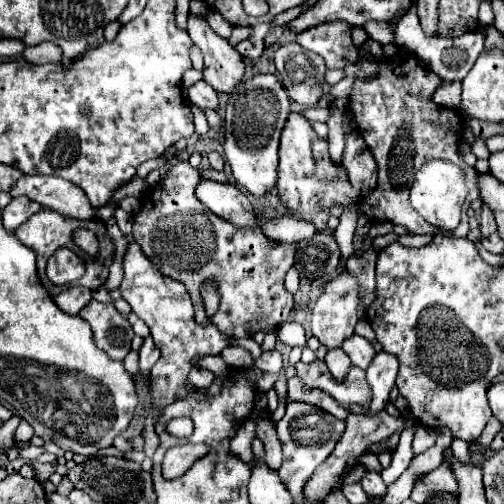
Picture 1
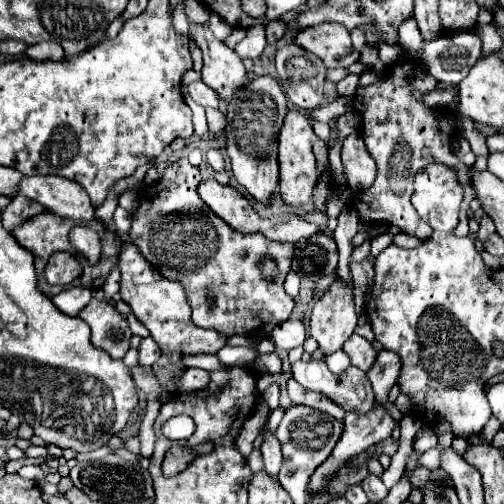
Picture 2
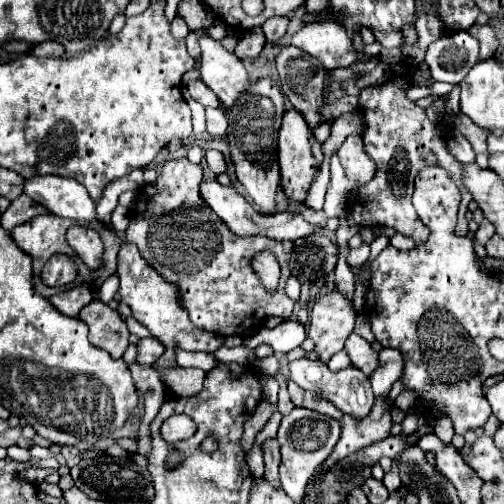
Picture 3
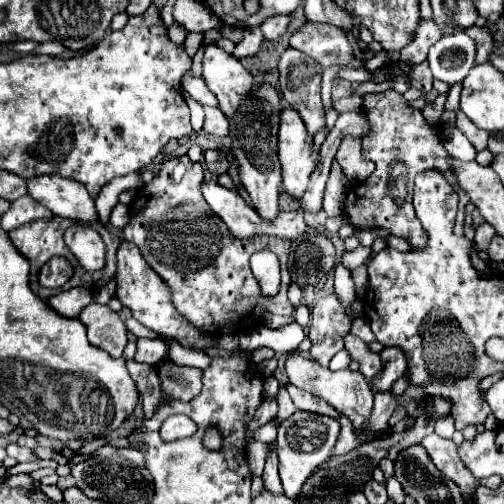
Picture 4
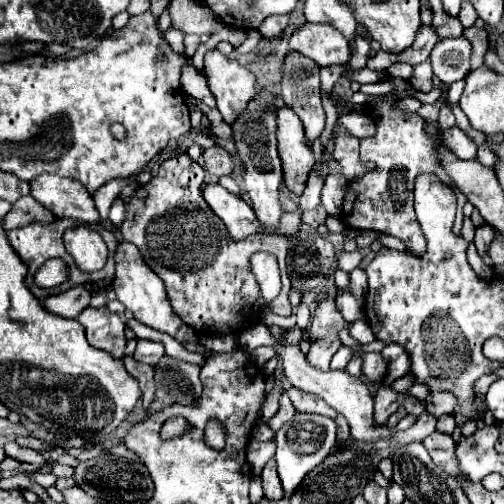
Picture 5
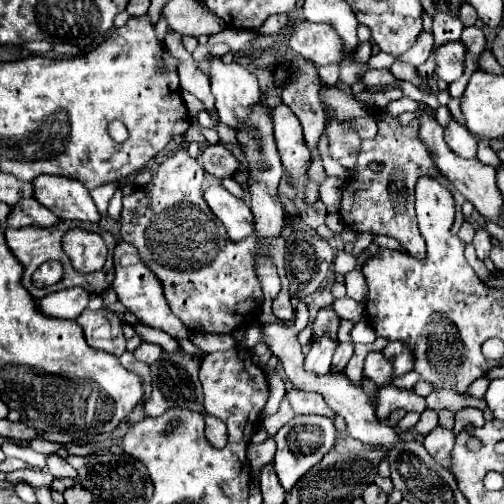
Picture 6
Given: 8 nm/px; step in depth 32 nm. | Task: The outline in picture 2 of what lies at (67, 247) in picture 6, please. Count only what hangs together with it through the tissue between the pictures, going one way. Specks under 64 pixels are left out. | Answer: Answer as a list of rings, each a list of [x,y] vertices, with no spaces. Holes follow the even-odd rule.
[[[74,226],[70,232],[70,242],[76,246],[78,252],[82,252],[86,256],[86,260],[90,264],[96,264],[102,252],[100,246],[100,238],[96,232],[92,232],[92,228],[88,226]]]

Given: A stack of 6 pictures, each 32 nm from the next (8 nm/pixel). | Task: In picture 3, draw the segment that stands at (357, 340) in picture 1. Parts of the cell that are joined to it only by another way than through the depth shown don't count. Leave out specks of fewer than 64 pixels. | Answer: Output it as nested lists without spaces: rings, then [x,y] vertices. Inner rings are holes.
[[[352,333],[348,336],[344,350],[348,352],[352,364],[360,368],[366,376],[370,376],[378,368],[378,352],[374,352],[372,346],[358,334]]]

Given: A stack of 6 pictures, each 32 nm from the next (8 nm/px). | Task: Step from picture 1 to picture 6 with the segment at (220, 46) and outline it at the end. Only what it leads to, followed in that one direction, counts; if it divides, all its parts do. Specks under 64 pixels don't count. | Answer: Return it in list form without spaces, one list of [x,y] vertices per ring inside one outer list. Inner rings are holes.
[[[208,56],[208,62],[210,88],[216,98],[220,120],[230,128],[236,128],[248,118],[248,114],[252,112],[252,104],[262,98],[258,80],[246,66],[238,62],[226,64],[222,56]]]

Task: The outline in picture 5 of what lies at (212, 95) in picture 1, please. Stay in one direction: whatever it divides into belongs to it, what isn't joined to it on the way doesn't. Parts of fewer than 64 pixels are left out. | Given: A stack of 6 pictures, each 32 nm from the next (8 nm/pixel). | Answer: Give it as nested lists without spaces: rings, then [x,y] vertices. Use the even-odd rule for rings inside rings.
[[[188,64],[182,72],[182,78],[180,78],[180,84],[182,84],[182,90],[190,96],[190,98],[196,98],[198,102],[214,108],[216,106],[216,98],[212,96],[210,88],[208,88],[208,82],[202,74],[198,74],[192,64]]]

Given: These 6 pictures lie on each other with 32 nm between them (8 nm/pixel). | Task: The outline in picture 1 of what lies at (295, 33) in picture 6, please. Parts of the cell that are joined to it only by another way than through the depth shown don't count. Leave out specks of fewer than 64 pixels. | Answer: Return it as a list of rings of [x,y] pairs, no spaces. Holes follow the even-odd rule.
[[[342,20],[312,26],[304,30],[296,42],[300,42],[302,48],[320,54],[326,60],[326,68],[344,68],[358,58],[358,50],[352,42],[352,26]]]

